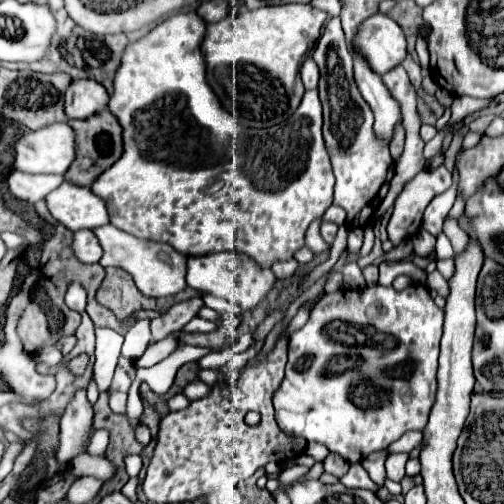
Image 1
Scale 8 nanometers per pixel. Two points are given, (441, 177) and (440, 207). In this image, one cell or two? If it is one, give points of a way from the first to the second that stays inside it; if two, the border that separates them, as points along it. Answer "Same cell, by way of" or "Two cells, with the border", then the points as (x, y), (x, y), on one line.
Two cells, with the border (422, 227), (427, 206), (437, 196), (448, 191), (452, 186), (452, 171)

